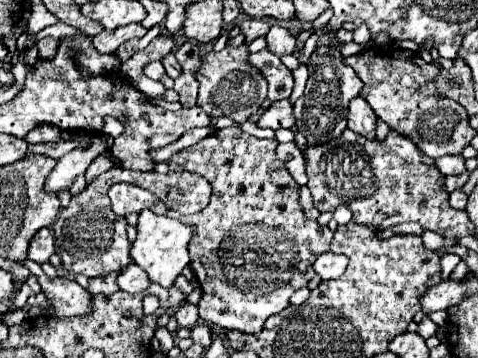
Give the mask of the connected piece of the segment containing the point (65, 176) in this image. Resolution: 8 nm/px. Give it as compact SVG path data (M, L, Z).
M94 134L92 136L92 144L82 150L82 148L76 148L68 154L64 154L58 164L54 166L54 170L48 174L46 182L44 182L44 192L50 192L50 194L58 194L62 190L70 190L72 182L76 176L84 174L86 168L90 166L90 162L102 154L104 150L110 150L112 146L112 138L106 136L106 134Z

